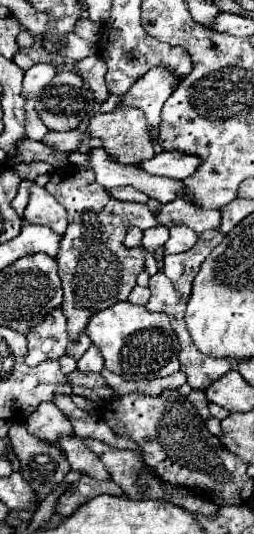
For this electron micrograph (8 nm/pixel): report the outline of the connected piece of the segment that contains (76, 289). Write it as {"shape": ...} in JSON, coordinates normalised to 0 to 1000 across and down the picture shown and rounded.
{"shape":[[[339,315],[220,318],[197,341],[181,345],[181,356],[205,367],[220,367],[228,378],[252,382],[268,393],[268,431],[244,442],[220,491],[228,491],[244,539],[252,539],[244,581],[252,592],[268,596],[268,625],[276,625],[268,663],[283,663],[299,674],[362,644],[362,637],[339,625],[346,599],[378,584],[457,566],[504,562],[520,539],[535,536],[543,513],[567,509],[575,464],[488,461],[496,431],[512,423],[575,431],[598,423],[669,427],[685,419],[724,419],[756,427],[772,438],[866,427],[866,393],[787,393],[780,386],[756,386],[724,371],[693,371],[661,382],[630,382],[630,393],[606,397],[575,382],[465,378],[370,337],[370,318],[339,318]]]}

